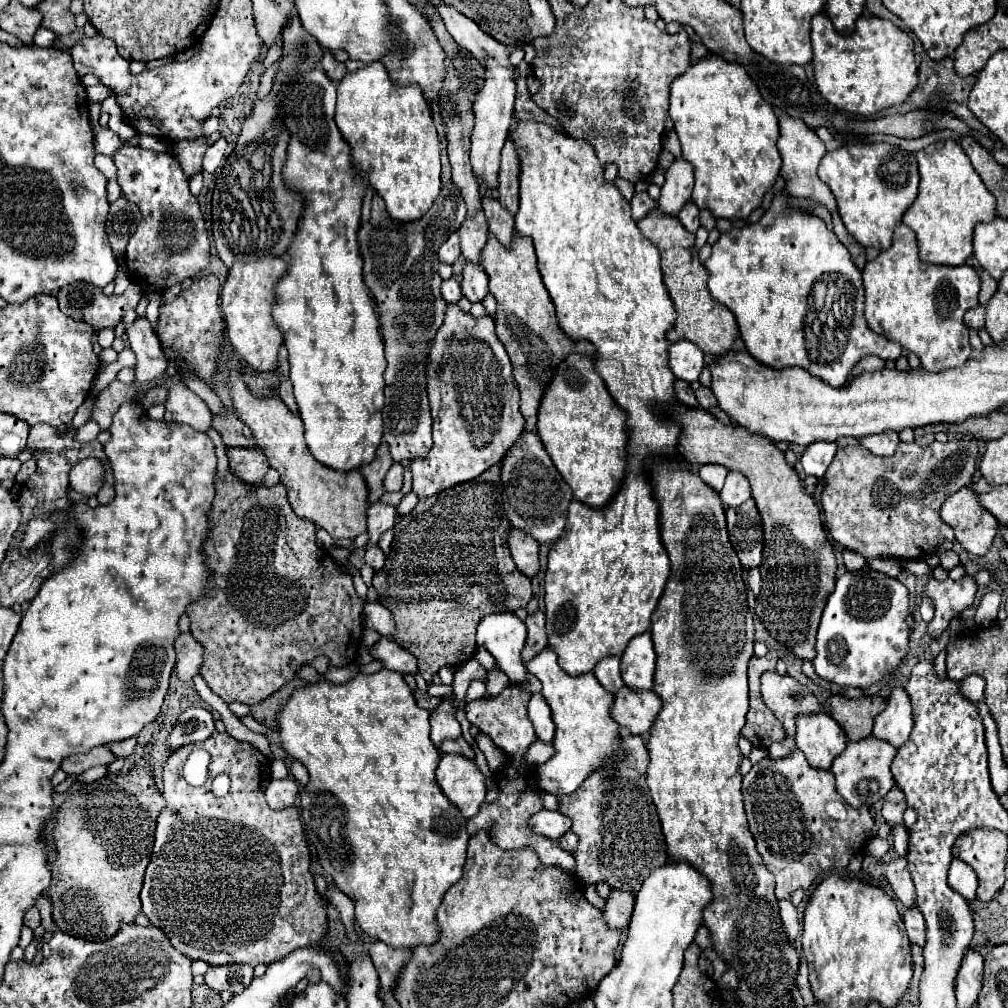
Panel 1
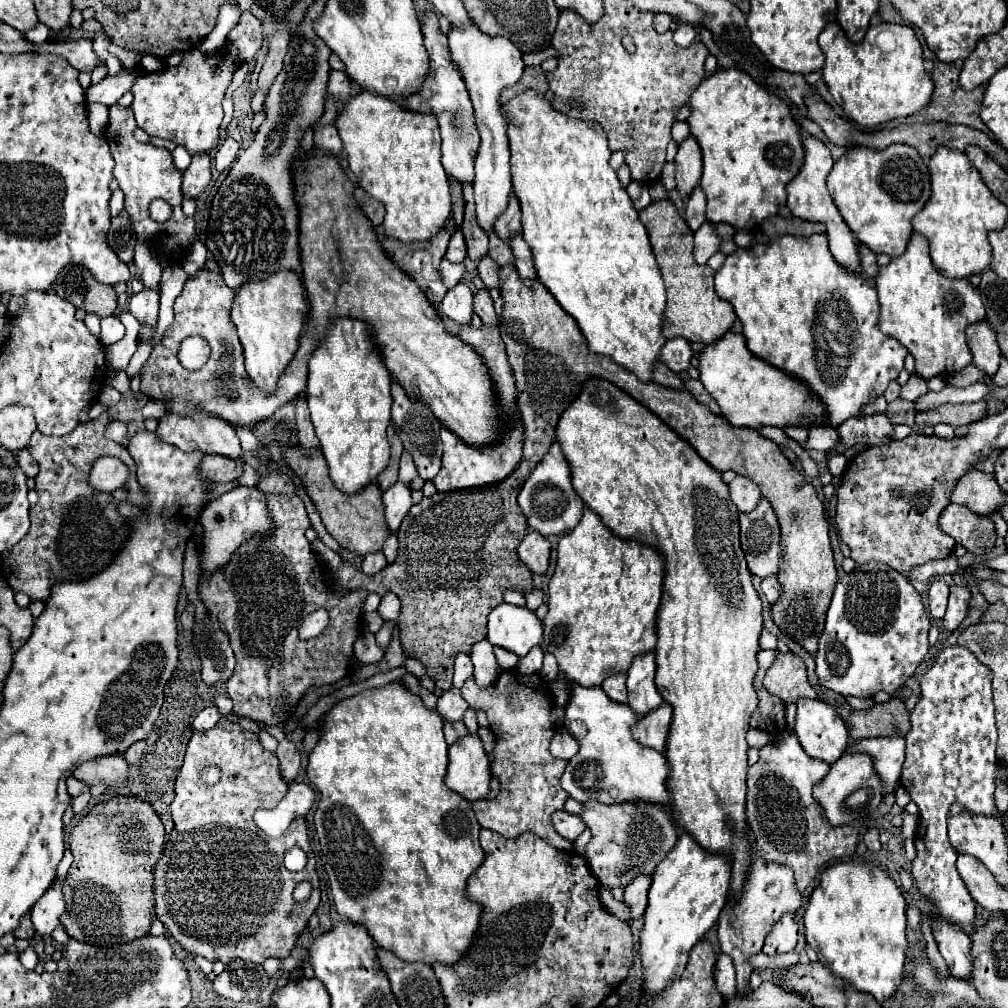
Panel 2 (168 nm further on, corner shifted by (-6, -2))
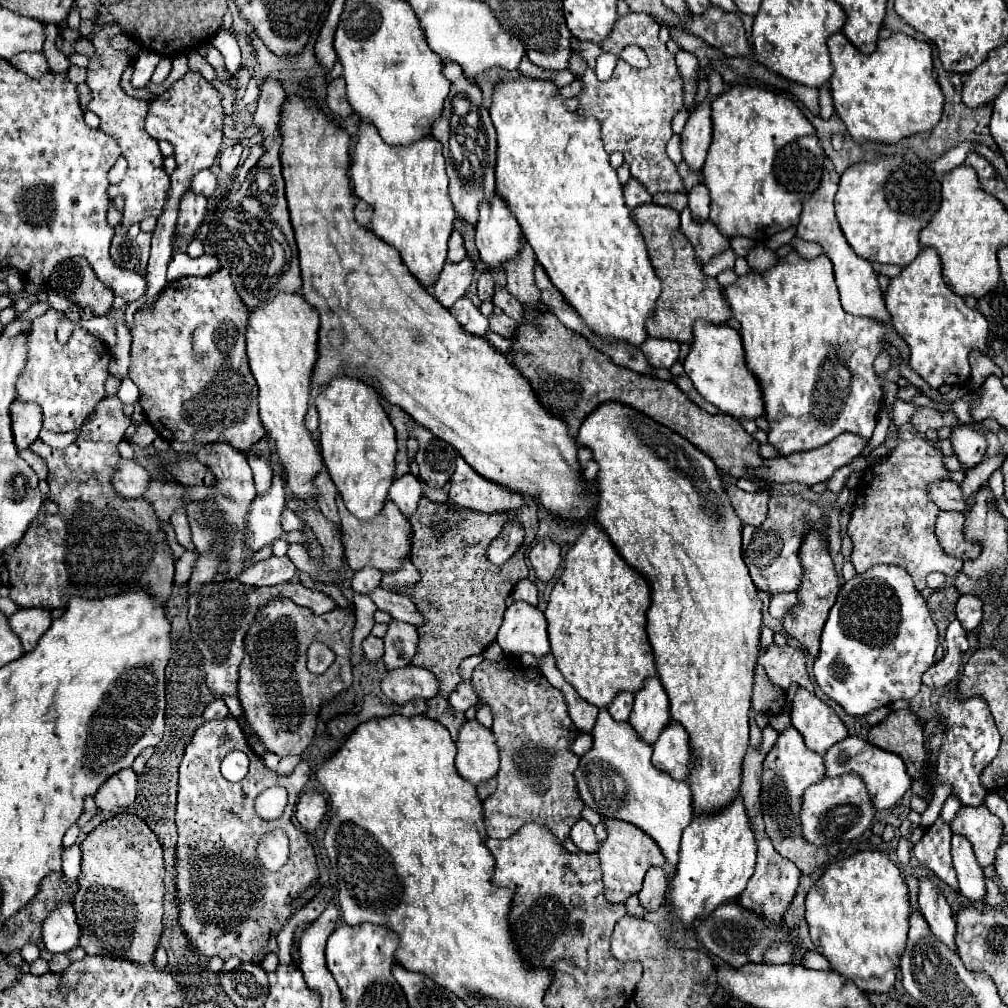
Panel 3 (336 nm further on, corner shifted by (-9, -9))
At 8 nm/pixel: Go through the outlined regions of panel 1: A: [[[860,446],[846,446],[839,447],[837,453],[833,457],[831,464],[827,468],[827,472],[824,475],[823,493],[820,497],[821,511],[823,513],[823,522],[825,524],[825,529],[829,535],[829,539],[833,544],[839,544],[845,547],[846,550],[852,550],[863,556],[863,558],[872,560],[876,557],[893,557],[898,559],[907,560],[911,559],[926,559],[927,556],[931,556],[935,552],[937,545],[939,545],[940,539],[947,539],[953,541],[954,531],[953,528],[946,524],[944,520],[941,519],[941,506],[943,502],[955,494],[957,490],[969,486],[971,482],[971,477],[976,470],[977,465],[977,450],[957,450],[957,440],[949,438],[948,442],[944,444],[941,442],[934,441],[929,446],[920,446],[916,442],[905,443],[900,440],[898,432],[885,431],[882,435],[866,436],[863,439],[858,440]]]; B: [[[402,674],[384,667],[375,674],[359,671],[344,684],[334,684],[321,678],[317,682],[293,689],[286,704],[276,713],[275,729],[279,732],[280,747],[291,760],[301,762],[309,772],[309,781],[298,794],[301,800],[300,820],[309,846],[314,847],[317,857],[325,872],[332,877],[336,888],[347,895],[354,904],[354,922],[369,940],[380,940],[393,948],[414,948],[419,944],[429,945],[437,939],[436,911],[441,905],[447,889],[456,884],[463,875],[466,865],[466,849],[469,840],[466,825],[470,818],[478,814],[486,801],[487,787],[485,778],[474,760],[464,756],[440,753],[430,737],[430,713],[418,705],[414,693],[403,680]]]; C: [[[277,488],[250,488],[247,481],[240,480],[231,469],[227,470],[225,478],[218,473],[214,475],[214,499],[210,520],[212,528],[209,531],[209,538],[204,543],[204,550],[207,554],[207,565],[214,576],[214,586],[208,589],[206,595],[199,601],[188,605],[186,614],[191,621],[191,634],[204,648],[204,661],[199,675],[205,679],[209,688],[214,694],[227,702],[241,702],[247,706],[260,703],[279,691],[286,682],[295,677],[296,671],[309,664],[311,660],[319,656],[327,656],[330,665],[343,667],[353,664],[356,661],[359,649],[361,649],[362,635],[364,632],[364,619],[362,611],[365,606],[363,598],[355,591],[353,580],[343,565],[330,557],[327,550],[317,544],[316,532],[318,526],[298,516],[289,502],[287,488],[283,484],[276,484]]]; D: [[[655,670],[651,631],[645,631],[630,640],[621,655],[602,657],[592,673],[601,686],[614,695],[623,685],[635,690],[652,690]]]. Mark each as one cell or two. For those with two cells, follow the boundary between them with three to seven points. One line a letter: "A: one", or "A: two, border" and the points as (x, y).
A: two, border (902, 441), (888, 456), (877, 455), (859, 446)
B: two, border (441, 754), (435, 768), (435, 779), (442, 793), (467, 820)
C: one
D: two, border (620, 655), (619, 673), (624, 684)

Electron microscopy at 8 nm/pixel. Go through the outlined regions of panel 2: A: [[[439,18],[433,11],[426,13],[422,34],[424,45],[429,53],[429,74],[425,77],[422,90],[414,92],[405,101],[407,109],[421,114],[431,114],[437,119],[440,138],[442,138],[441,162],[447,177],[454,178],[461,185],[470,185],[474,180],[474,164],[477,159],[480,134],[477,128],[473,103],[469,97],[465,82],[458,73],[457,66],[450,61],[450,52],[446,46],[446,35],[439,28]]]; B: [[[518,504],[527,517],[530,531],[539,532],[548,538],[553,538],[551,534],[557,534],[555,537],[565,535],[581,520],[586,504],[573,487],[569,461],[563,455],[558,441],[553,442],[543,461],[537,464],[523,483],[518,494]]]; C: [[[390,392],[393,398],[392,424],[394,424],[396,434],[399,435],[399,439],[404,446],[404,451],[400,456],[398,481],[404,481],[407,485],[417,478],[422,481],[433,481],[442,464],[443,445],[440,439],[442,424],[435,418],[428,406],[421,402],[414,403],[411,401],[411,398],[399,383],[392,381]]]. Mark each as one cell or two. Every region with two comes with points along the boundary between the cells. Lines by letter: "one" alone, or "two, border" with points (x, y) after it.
A: one
B: one
C: two, border (404, 451), (406, 450), (410, 454), (418, 477)

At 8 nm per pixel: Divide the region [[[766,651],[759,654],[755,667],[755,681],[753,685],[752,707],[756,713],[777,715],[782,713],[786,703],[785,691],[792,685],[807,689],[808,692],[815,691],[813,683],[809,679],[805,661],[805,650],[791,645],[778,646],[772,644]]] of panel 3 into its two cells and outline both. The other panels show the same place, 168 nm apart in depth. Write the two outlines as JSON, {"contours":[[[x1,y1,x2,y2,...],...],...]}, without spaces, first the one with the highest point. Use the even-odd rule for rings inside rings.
{"contours":[[[772,644,766,651,759,654,757,664,762,665,772,685,788,691,792,685,815,691,809,679,805,661,805,650,791,645,778,646]],[[756,664,751,703,755,712,778,716,778,713,782,713,784,709,786,697,783,689,772,685,770,678,765,673,764,667]]]}

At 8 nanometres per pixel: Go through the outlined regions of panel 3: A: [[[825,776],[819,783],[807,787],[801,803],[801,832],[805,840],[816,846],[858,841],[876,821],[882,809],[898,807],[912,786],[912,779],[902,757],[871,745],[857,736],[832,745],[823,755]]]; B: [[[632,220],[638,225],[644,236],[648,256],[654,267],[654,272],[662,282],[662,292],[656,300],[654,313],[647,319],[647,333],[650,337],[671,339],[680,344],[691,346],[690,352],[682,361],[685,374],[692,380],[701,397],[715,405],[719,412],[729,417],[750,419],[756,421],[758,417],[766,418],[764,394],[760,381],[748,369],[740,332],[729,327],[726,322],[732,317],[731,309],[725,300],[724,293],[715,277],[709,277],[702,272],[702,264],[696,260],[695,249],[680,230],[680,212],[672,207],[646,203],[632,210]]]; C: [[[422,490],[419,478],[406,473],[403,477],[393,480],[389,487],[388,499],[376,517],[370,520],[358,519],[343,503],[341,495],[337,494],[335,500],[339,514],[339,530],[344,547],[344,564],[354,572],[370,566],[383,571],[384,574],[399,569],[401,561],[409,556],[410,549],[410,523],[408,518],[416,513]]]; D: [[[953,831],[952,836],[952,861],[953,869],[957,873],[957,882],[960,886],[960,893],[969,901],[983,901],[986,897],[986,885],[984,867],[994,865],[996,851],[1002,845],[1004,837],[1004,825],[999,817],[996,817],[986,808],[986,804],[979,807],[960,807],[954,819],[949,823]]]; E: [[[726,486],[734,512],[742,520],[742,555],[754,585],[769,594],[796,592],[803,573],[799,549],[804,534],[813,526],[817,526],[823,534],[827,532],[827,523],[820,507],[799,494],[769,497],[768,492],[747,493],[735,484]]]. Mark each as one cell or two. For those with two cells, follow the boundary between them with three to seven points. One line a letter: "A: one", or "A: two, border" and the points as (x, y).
A: two, border (825, 776), (836, 776), (853, 771), (863, 781), (867, 793), (879, 813)
B: two, border (725, 324), (719, 325), (699, 319), (693, 325), (692, 331), (694, 336), (691, 346)
C: two, border (387, 499), (391, 500), (407, 518)
D: two, border (953, 834), (961, 835), (971, 845), (973, 855), (982, 868)
E: two, border (769, 497), (765, 519), (756, 525), (743, 524)

